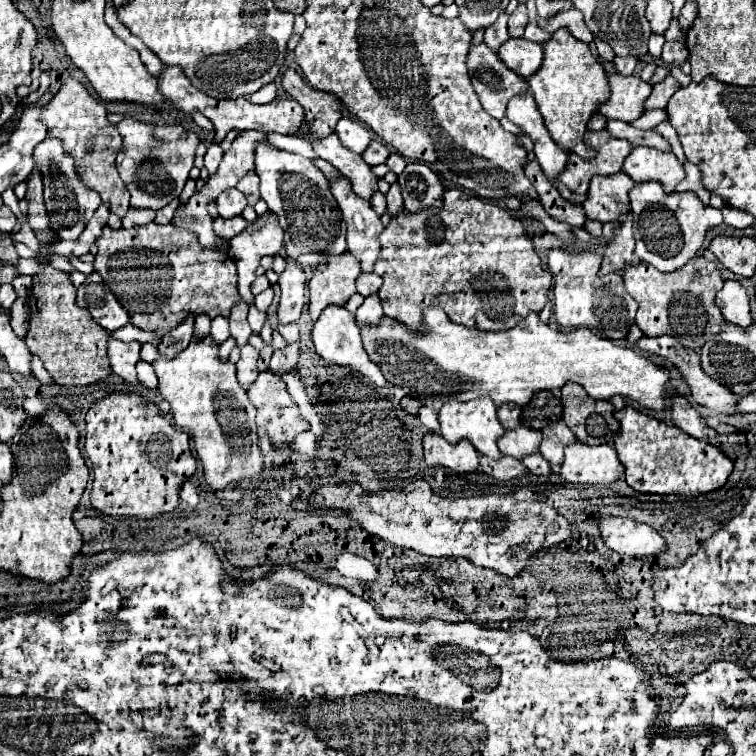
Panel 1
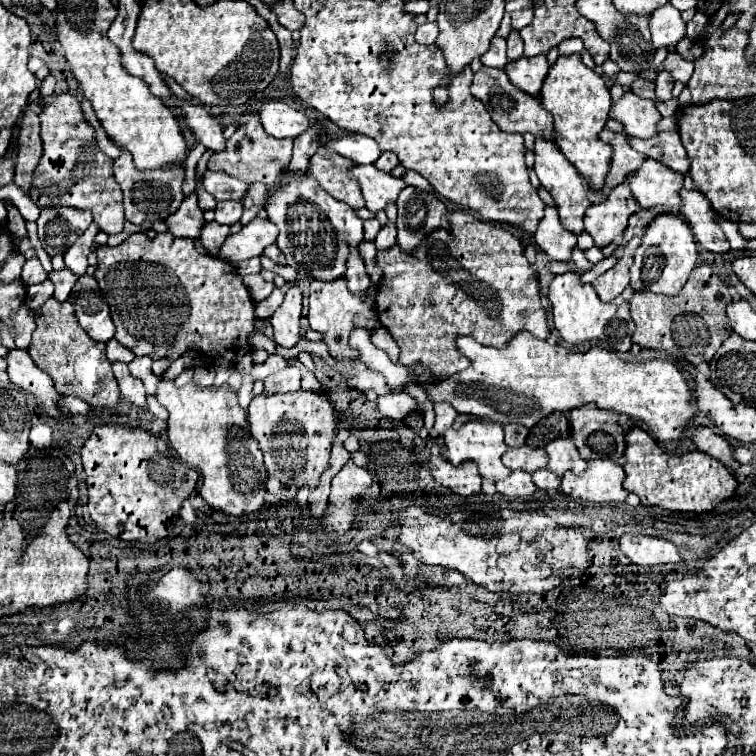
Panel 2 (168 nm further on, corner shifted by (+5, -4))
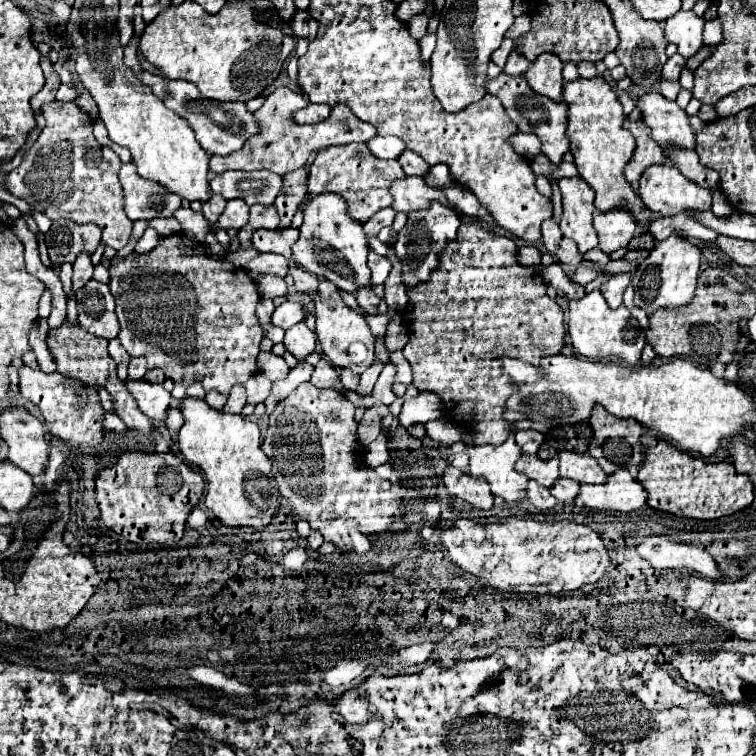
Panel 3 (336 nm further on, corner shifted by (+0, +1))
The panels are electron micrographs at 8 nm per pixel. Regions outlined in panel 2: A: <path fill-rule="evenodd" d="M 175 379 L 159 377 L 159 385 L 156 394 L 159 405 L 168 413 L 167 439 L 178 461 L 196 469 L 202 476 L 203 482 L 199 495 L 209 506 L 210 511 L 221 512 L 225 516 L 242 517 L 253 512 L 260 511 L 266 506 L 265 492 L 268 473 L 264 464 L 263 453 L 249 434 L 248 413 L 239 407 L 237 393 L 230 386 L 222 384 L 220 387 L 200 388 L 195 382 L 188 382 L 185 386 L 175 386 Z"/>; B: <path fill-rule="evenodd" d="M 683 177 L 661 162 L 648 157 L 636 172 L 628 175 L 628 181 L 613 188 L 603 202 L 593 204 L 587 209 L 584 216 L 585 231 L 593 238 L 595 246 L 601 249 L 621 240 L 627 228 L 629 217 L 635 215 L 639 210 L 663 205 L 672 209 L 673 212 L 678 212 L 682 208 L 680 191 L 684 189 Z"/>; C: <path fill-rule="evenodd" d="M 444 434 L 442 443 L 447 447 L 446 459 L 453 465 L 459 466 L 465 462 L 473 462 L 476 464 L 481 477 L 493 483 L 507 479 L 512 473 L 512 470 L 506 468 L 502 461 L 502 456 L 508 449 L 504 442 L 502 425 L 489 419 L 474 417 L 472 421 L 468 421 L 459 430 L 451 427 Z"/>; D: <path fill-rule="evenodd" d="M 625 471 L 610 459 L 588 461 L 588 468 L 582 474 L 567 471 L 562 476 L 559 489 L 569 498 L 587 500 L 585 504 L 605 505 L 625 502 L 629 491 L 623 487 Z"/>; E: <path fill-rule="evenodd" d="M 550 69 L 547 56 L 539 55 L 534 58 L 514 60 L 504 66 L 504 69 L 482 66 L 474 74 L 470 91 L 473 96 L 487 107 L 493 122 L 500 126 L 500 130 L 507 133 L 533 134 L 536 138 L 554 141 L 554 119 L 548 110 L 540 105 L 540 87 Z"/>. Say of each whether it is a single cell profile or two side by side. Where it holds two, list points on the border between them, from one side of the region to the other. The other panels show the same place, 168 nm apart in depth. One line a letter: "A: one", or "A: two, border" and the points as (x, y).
A: one
B: two, border (628, 181), (627, 184), (634, 199), (642, 208)
C: one
D: one
E: two, border (504, 69), (506, 76), (512, 83), (534, 97), (538, 97)

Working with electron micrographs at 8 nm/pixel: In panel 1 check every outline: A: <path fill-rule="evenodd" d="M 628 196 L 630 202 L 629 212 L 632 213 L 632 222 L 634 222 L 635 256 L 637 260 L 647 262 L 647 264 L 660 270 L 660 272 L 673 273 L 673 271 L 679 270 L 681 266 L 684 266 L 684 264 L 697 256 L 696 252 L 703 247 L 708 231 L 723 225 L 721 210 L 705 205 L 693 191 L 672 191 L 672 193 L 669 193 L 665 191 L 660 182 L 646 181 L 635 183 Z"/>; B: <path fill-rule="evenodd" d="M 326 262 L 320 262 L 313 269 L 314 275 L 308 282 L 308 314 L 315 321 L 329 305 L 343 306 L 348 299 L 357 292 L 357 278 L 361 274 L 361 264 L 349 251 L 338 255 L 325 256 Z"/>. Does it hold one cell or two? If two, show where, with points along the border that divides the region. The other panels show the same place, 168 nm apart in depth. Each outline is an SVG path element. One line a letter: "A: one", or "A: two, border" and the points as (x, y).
A: one
B: one

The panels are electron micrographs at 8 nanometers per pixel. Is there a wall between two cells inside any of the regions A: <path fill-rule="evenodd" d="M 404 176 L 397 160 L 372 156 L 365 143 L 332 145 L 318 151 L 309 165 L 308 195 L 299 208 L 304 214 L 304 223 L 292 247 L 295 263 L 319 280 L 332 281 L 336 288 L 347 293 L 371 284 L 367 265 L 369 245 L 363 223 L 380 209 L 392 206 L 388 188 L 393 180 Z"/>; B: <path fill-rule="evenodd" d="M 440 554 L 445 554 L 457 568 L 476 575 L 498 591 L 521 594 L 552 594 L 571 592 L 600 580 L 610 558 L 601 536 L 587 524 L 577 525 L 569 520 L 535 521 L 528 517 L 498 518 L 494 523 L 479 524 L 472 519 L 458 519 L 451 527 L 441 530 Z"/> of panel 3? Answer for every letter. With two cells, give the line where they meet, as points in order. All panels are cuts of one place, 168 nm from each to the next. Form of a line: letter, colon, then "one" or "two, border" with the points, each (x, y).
A: two, border (308, 195), (327, 191), (335, 192), (345, 201), (347, 212), (362, 224)
B: one

